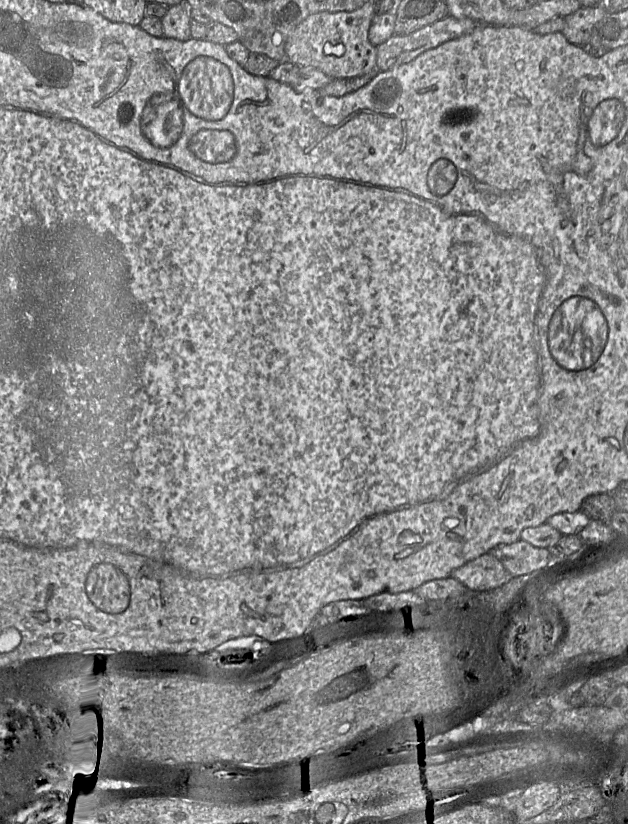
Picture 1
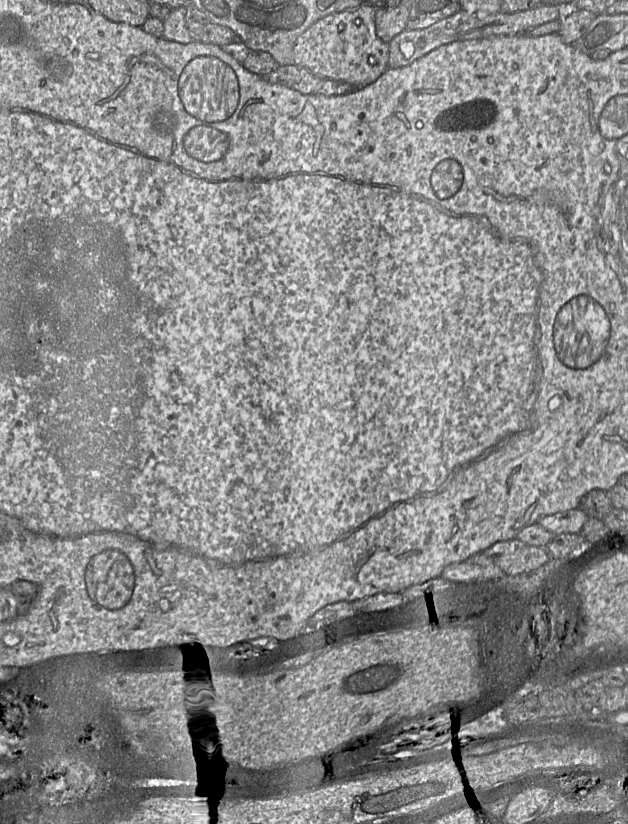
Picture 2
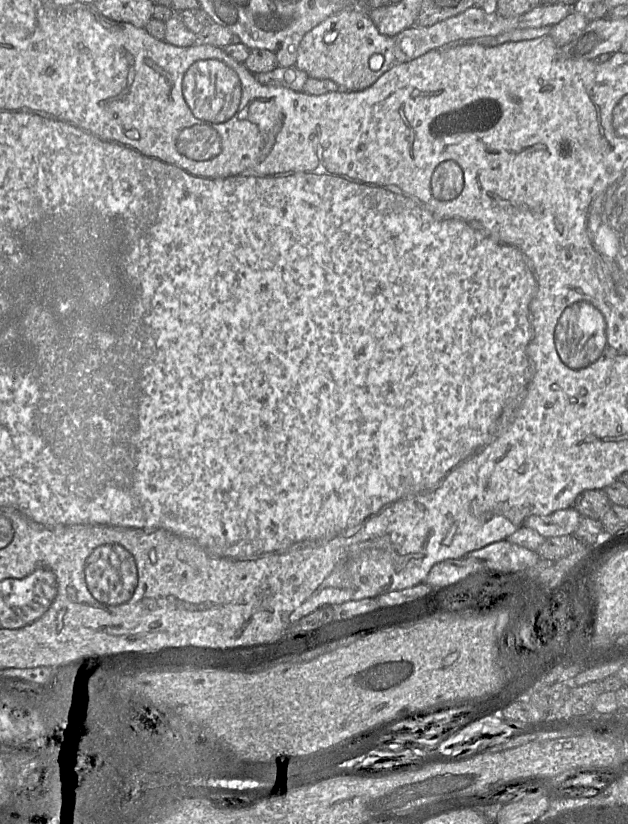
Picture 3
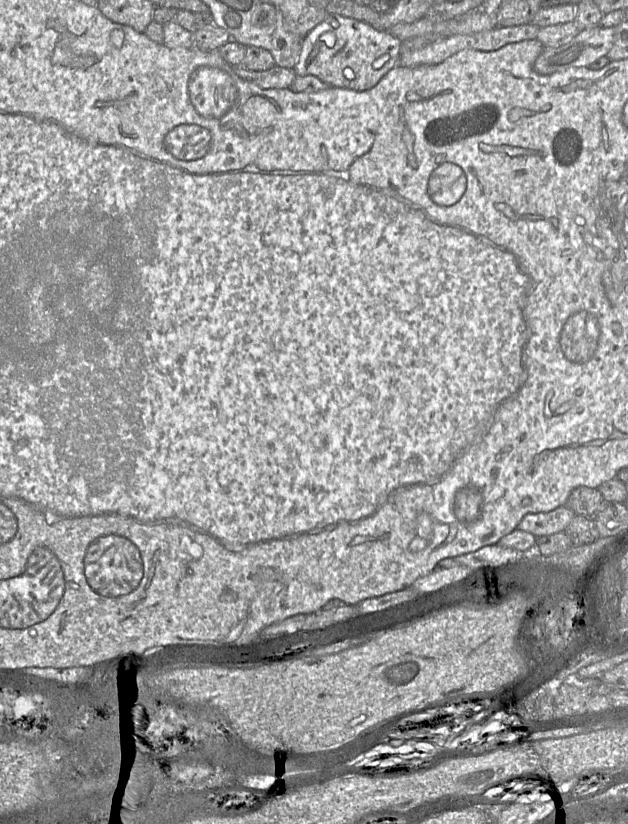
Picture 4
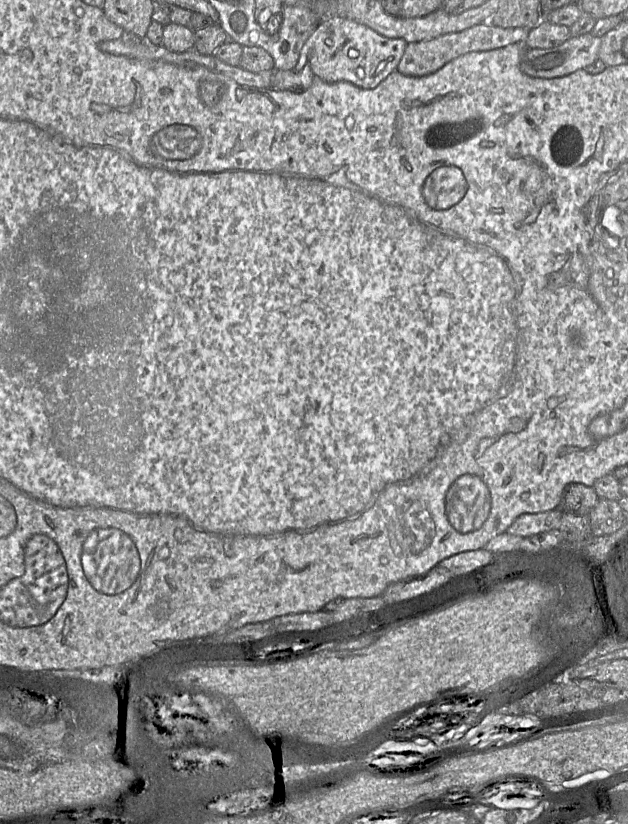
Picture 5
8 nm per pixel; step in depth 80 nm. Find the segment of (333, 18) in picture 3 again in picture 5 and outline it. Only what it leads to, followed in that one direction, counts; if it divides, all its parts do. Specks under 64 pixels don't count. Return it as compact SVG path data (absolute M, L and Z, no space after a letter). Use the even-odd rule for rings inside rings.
M324 18L304 44L294 71L301 72L308 67L325 82L344 81L359 88L374 89L397 70L407 44L403 39L387 38L349 19Z

